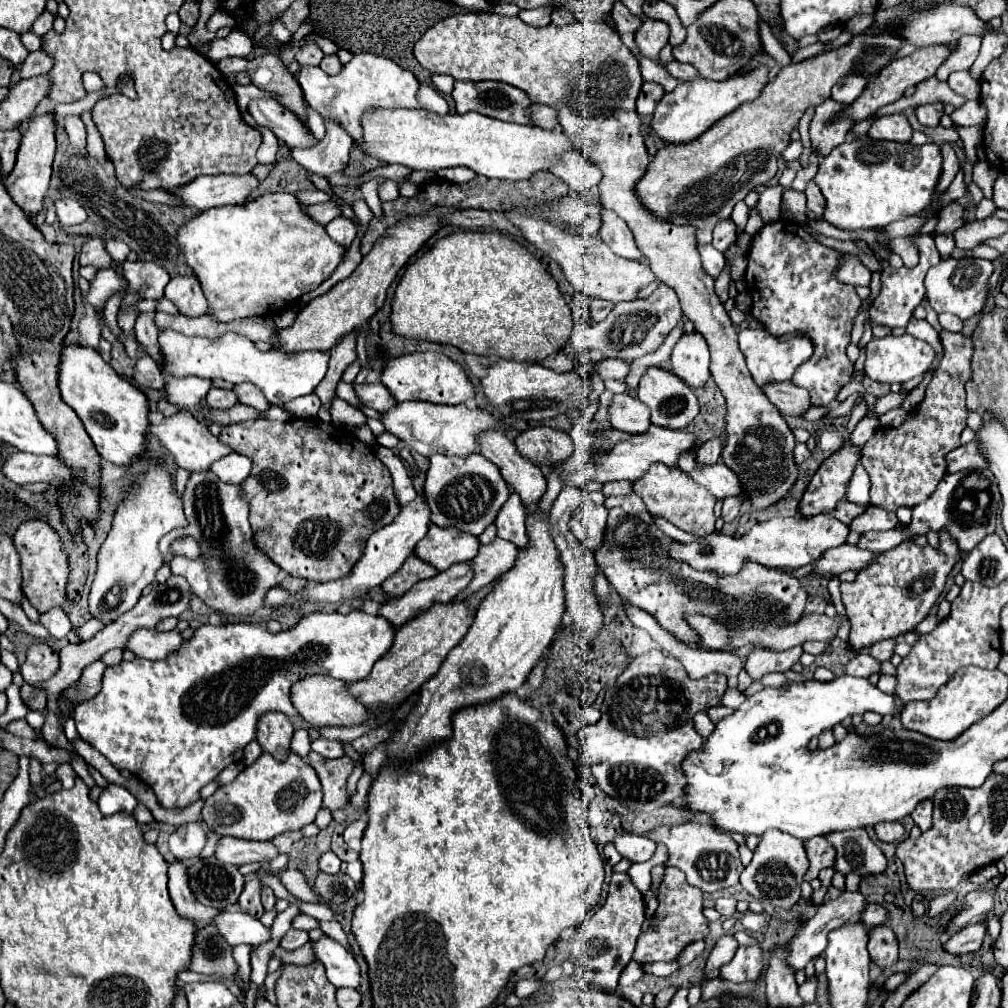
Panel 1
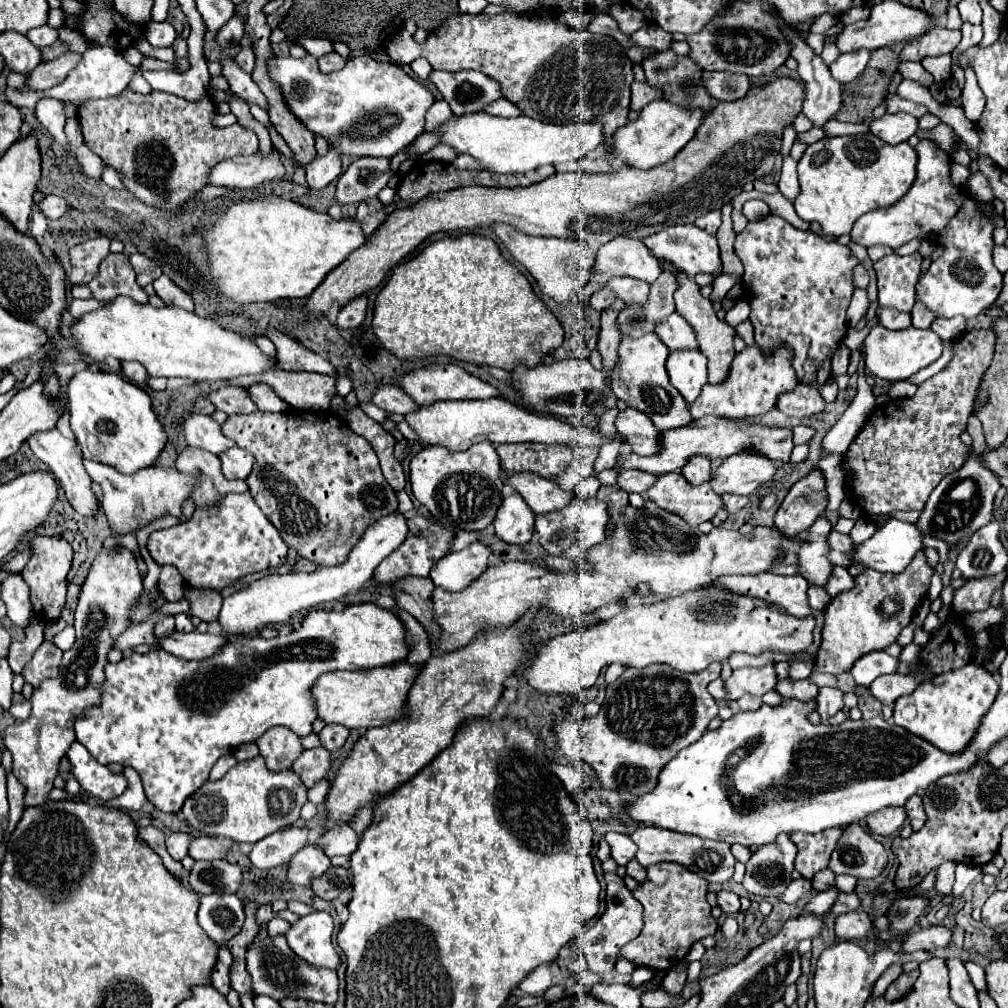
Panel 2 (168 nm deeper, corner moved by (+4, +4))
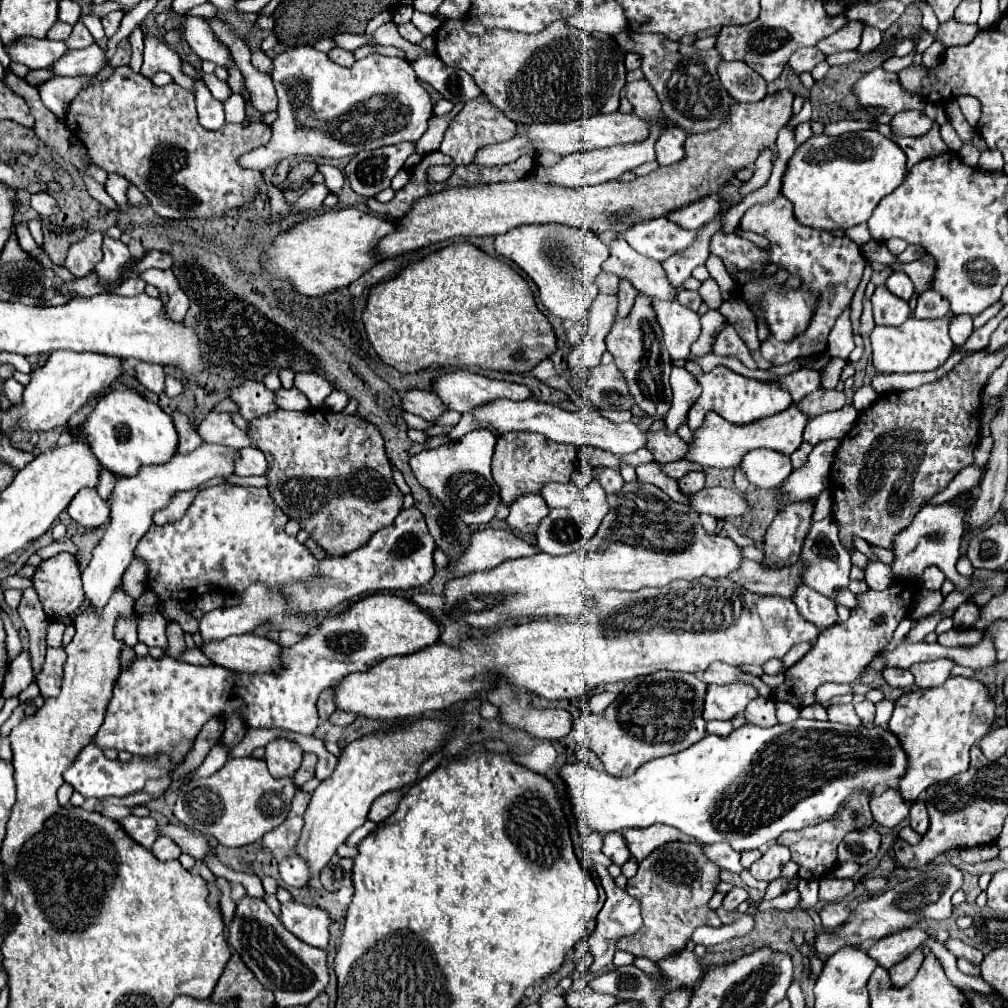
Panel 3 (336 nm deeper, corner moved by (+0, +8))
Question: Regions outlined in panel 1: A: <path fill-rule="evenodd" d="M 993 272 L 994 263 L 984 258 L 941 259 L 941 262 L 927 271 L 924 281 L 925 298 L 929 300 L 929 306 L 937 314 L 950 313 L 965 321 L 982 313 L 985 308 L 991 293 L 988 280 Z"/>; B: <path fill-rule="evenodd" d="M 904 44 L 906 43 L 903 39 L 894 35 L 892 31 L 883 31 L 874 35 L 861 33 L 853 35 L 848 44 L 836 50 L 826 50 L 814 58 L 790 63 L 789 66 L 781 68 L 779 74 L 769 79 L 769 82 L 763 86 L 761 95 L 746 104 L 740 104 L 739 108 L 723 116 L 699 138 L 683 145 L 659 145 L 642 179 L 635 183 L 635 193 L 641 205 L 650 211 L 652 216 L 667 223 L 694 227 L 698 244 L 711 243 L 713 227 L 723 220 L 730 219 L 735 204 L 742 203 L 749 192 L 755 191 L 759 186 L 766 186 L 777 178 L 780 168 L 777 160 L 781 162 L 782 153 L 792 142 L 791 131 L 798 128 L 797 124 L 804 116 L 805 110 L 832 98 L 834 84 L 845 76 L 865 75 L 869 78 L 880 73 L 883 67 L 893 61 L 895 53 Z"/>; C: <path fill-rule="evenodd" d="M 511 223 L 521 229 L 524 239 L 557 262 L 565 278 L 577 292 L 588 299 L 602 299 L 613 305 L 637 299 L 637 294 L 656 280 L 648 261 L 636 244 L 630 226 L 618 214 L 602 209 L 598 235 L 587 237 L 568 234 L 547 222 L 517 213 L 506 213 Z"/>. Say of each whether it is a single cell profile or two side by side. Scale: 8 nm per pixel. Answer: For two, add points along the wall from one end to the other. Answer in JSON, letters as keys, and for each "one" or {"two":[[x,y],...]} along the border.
{"A":"one","B":"one","C":{"two":[[598,235],[615,255],[627,259],[643,260]]}}

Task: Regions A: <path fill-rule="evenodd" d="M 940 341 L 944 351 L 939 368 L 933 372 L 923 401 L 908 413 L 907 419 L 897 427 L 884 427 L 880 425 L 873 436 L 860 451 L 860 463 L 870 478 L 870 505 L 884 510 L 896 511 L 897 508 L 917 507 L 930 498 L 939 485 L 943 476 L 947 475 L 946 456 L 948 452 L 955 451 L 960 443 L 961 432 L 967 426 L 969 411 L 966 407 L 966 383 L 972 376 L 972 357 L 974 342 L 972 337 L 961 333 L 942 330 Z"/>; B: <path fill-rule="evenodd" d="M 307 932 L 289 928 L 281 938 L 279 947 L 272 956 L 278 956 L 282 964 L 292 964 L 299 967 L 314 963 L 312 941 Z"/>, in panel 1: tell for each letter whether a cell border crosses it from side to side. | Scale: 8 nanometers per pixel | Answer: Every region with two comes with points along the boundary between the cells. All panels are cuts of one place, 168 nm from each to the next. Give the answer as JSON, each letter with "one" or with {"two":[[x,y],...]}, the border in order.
{"A":"one","B":{"two":[[309,941],[290,951],[279,947]]}}

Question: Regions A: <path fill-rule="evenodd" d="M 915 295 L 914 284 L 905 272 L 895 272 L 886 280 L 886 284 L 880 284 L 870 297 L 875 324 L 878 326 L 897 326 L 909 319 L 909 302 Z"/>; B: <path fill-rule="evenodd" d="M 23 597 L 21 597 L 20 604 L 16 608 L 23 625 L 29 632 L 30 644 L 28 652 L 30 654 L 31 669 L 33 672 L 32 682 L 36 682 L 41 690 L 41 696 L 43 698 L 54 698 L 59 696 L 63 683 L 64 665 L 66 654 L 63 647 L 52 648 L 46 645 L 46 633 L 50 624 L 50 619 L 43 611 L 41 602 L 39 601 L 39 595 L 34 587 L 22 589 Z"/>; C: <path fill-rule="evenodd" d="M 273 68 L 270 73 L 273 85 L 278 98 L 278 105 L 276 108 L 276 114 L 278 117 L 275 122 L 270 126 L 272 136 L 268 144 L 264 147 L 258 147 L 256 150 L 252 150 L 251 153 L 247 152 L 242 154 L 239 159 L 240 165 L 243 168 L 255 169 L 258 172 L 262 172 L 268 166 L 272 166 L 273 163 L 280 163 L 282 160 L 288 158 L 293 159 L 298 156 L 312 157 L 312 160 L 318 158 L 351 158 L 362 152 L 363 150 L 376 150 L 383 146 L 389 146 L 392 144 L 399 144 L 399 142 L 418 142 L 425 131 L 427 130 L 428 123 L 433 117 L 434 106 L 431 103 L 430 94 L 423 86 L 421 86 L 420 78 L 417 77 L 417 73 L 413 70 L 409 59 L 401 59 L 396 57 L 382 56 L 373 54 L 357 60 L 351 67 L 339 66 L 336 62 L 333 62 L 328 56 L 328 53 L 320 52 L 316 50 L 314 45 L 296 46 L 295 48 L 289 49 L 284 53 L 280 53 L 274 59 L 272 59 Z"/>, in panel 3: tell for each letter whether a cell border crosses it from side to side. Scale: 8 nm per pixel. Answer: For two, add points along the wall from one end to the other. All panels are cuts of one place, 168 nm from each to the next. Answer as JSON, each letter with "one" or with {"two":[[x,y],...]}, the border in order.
{"A":{"two":[[886,284],[890,291],[907,301]]},"B":{"two":[[48,647],[45,650],[45,656],[39,671],[35,676],[36,681]]},"C":"one"}

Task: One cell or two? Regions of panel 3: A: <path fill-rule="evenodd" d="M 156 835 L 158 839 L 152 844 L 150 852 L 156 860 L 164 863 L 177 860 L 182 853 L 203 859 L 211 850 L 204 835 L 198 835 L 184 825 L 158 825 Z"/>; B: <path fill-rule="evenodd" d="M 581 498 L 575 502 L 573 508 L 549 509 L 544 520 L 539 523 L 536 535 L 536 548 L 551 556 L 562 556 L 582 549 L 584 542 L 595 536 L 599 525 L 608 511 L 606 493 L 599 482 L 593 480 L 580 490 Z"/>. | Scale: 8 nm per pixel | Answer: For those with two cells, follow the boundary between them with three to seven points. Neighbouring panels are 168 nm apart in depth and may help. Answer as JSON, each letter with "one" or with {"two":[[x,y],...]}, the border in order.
{"A":{"two":[[158,837],[164,835],[172,839],[178,845],[181,853]]},"B":"one"}

